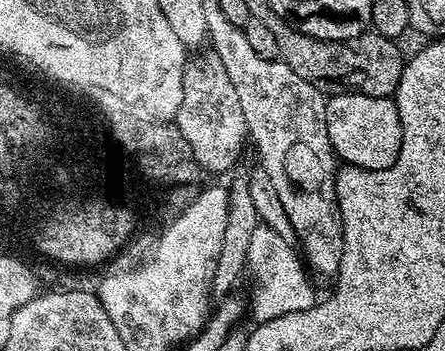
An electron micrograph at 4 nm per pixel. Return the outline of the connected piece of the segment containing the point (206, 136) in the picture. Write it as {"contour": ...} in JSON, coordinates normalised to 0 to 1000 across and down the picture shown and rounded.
{"contour":[[[479,168],[454,182],[422,182],[411,208],[409,288],[393,348],[445,479],[506,487],[526,464],[526,436],[542,413],[539,399],[553,393],[555,353],[499,182]]]}

